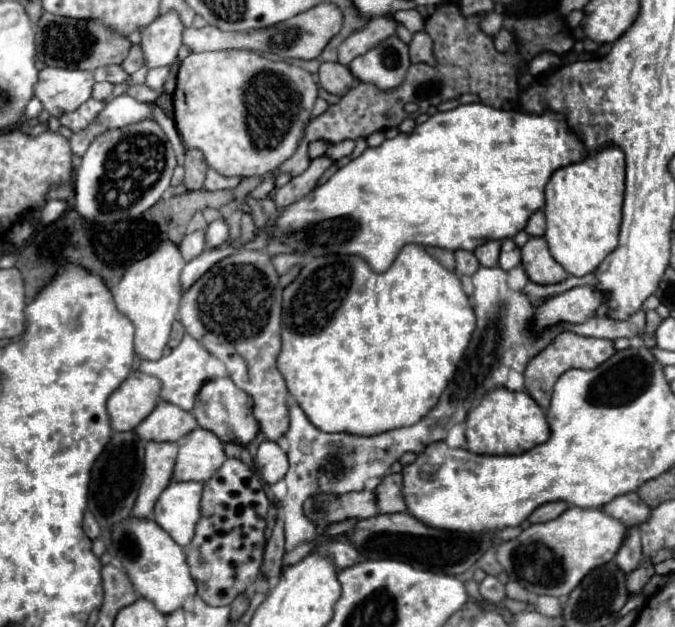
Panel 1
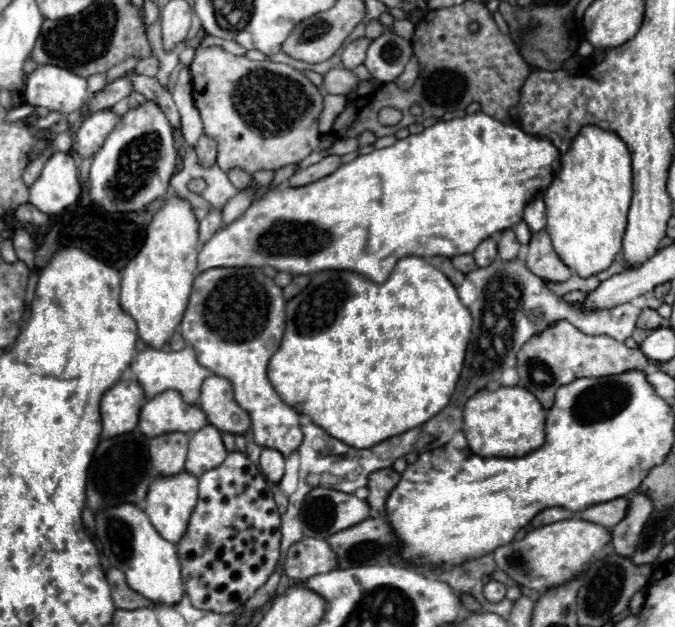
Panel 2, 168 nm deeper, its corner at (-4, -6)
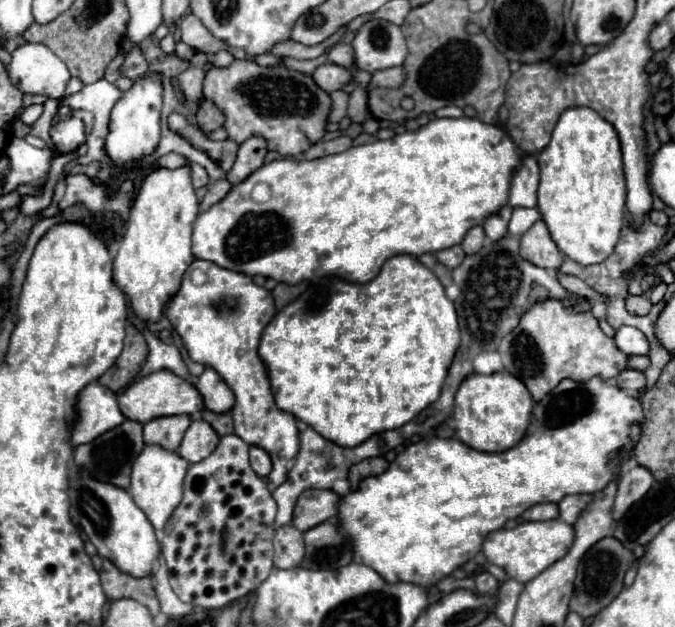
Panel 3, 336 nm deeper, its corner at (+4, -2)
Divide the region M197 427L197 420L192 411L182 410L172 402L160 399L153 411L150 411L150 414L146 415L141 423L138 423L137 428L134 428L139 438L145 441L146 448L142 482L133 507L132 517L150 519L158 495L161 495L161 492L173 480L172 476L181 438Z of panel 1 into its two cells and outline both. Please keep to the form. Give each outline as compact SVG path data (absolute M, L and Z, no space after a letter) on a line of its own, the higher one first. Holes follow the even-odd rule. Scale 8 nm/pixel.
M160 399L153 411L138 423L134 431L145 443L180 442L181 438L197 427L192 411L182 410L172 402Z
M146 442L144 472L132 517L150 519L158 495L172 481L179 442Z

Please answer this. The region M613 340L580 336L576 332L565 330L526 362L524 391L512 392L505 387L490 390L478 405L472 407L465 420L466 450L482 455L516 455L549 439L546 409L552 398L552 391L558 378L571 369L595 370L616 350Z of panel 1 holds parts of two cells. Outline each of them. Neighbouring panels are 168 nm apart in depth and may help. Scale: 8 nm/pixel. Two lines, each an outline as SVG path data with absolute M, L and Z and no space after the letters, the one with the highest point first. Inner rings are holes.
M565 330L543 348L537 355L533 355L526 362L524 377L524 391L530 394L534 402L537 402L543 409L547 409L552 398L552 391L558 378L571 369L595 370L611 356L615 355L616 350L613 346L613 340L603 338L590 338L589 336L580 336L576 332Z
M505 387L490 390L465 420L466 450L482 455L516 455L549 439L546 409L541 408L526 391L512 392Z

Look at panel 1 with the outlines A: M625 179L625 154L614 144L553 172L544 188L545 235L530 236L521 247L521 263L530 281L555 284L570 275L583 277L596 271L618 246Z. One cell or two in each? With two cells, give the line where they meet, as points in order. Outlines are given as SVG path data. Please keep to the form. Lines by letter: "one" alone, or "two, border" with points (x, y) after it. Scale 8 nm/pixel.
A: two, border (544, 236), (550, 255), (569, 275)

